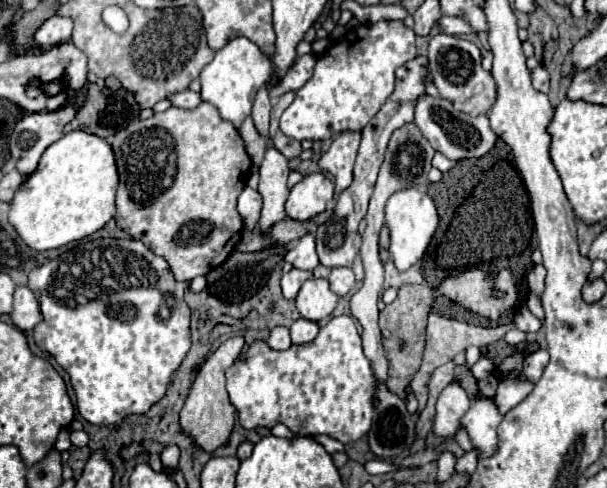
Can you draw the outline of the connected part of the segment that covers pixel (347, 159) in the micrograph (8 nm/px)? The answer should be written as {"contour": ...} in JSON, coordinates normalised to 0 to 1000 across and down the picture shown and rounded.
{"contour":[[[562,270],[552,279],[545,303],[526,324],[526,344],[552,365],[552,398],[562,398],[582,373],[582,336],[595,270]]]}

